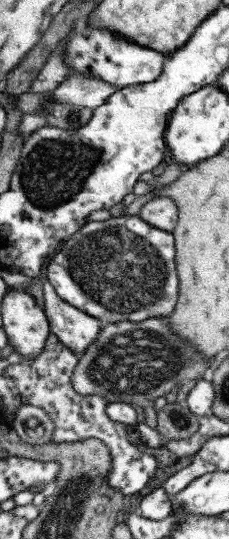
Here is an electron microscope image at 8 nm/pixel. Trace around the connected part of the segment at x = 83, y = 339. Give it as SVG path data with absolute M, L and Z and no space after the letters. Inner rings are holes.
M47 280L43 281L43 295L45 298L43 311L49 320L49 331L55 334L64 346L67 346L71 351L80 355L90 344L95 343L103 324L100 319L88 316L85 312L78 310L75 306L62 300Z

